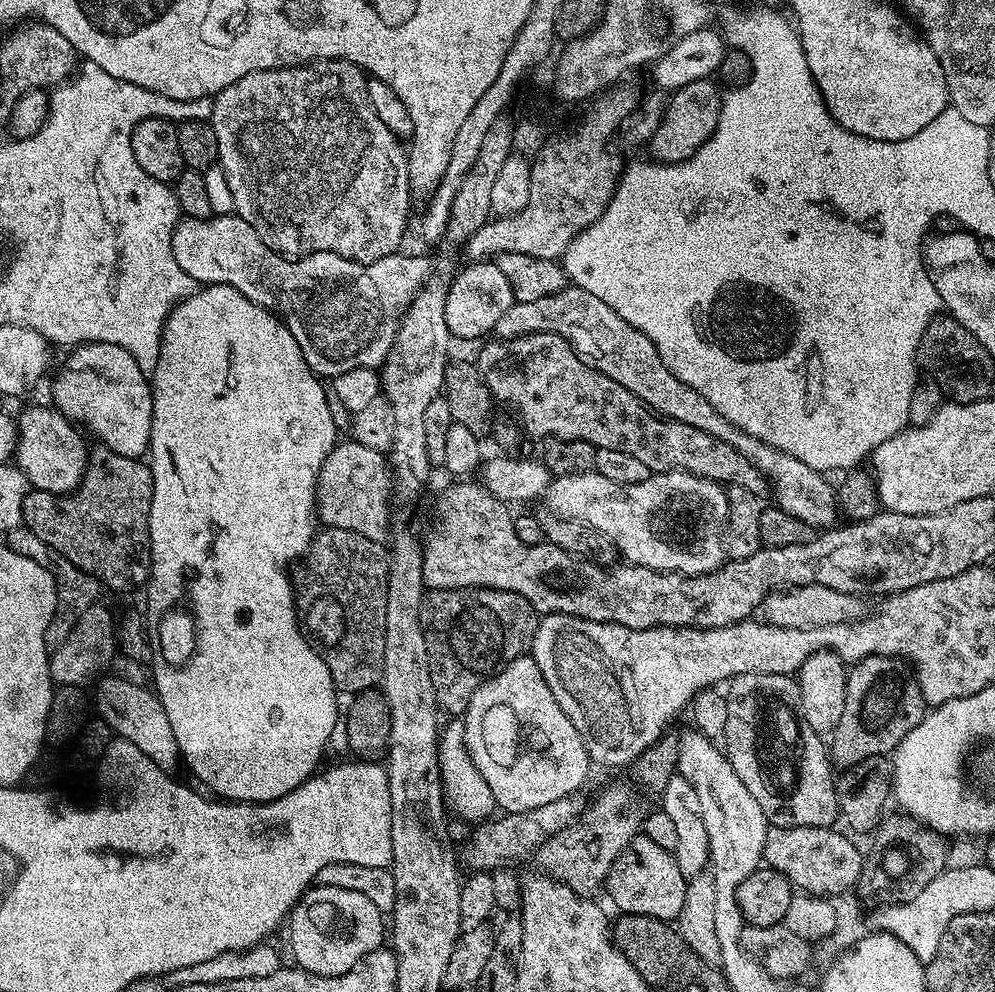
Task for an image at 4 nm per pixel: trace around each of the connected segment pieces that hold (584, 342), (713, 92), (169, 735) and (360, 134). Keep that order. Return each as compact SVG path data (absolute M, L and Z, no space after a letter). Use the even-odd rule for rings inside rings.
M569 286L558 294L550 294L546 298L537 298L535 302L514 302L502 318L498 318L494 329L495 335L502 340L513 340L535 332L549 332L564 336L569 346L582 358L582 362L591 368L597 368L606 378L614 378L618 386L626 386L630 394L642 398L647 408L669 420L686 422L686 426L694 426L698 430L706 430L706 434L714 434L714 438L722 438L742 458L746 458L764 475L770 485L771 495L776 495L775 507L794 514L794 518L802 518L812 528L828 530L837 523L838 497L833 481L827 475L810 466L806 462L798 462L785 452L779 452L774 446L746 434L733 426L698 390L690 390L686 382L678 382L674 374L662 362L654 342L642 334L626 318L614 314L602 298L590 294L590 290ZM836 520L836 521L835 521Z
M711 79L690 82L690 86L682 86L671 93L668 109L664 111L658 130L654 130L650 141L653 161L662 164L677 164L689 160L702 145L714 134L720 117L720 101L722 92Z
M107 676L101 677L95 685L94 708L98 710L99 719L104 720L119 739L130 741L142 754L146 754L163 772L173 773L181 761L180 750L166 710L155 691L126 678Z
M318 60L310 64L302 64L295 68L271 68L270 70L254 70L254 74L246 74L246 78L238 78L238 82L230 82L217 92L212 100L210 123L214 130L214 138L218 138L218 168L224 171L224 184L228 187L228 196L232 199L235 215L241 216L262 238L266 246L288 258L308 256L312 252L333 252L347 260L359 264L378 262L378 258L386 258L397 251L396 248L404 240L404 231L408 228L408 153L401 137L396 136L374 114L374 106L368 101L368 85L364 69L348 60Z

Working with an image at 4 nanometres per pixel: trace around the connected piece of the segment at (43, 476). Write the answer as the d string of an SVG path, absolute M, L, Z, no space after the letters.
M47 407L28 408L18 416L14 464L35 491L62 496L65 492L73 492L80 485L88 465L90 448L84 445L80 437L81 429L73 421L67 420L55 407Z

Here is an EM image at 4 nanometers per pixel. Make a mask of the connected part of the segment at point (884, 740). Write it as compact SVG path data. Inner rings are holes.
M868 656L865 660L855 661L851 665L846 682L846 706L842 710L842 718L838 726L830 733L830 759L837 769L851 770L858 762L871 756L887 757L924 721L926 705L924 695L916 681L916 673L905 661L894 656Z

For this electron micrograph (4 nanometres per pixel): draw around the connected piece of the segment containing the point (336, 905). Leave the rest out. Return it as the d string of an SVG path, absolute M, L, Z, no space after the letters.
M309 887L300 897L296 907L292 909L287 921L288 944L292 947L295 967L315 976L341 976L349 972L355 964L359 964L371 952L381 951L386 940L386 916L366 898L366 894L358 894L354 890L338 890L337 888Z

